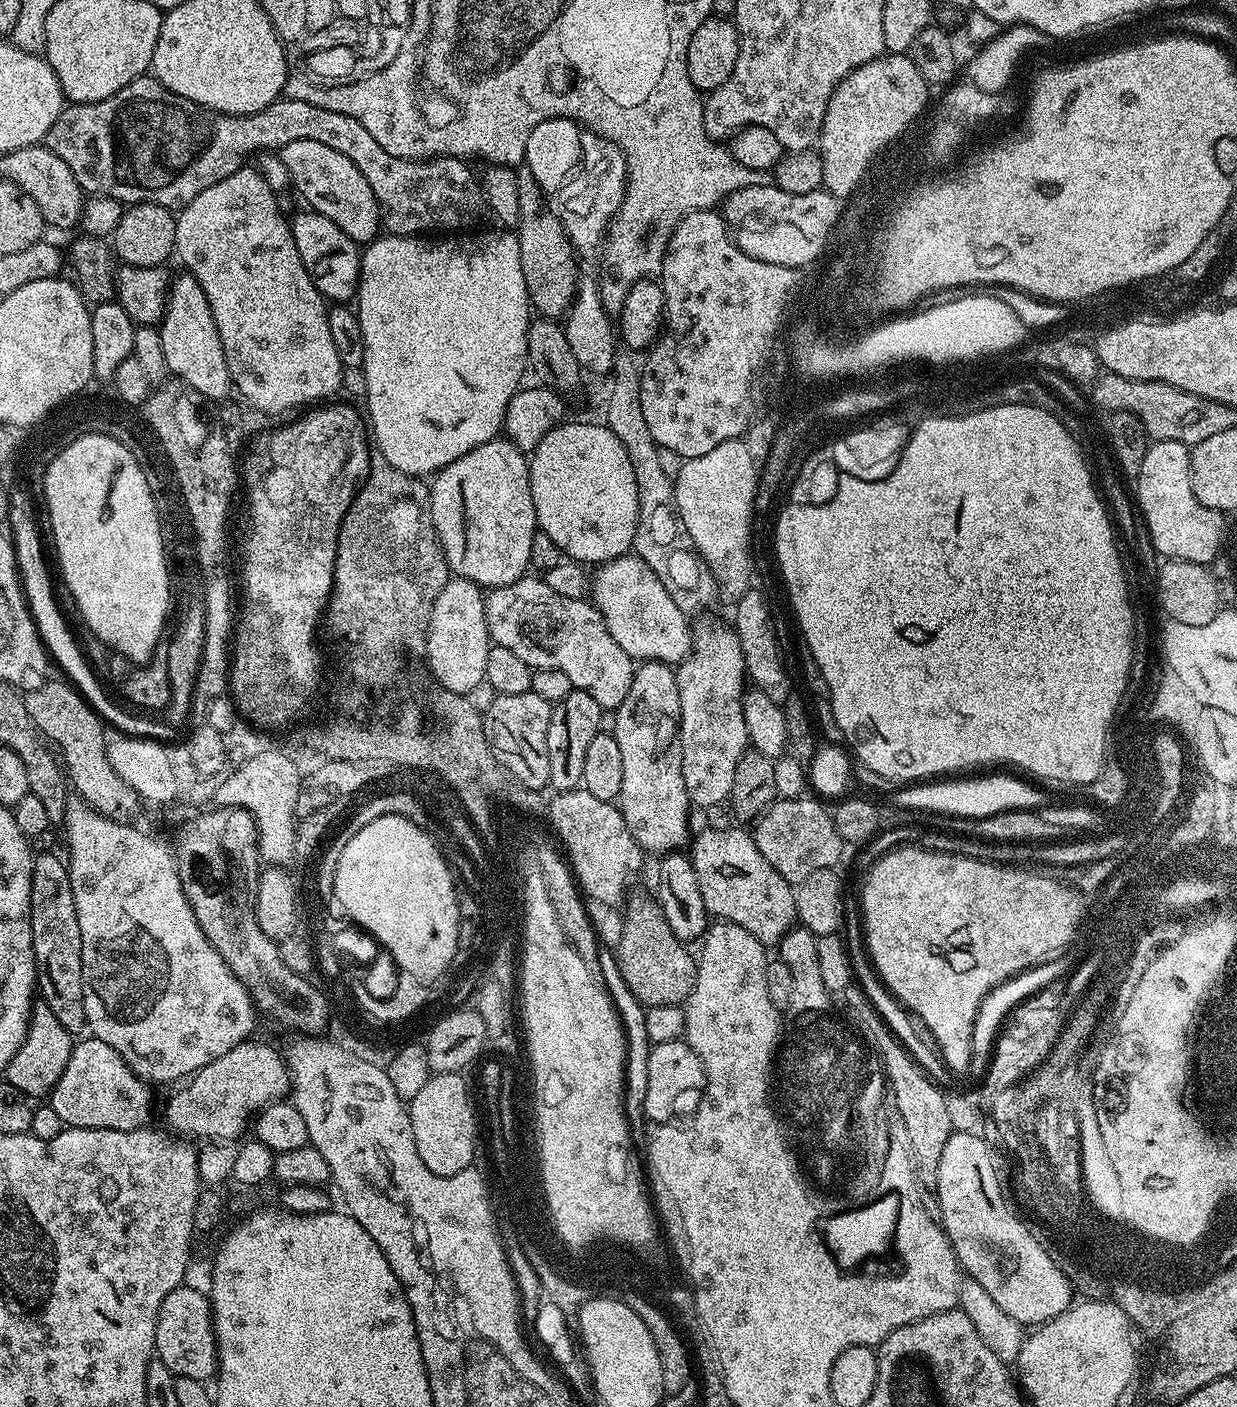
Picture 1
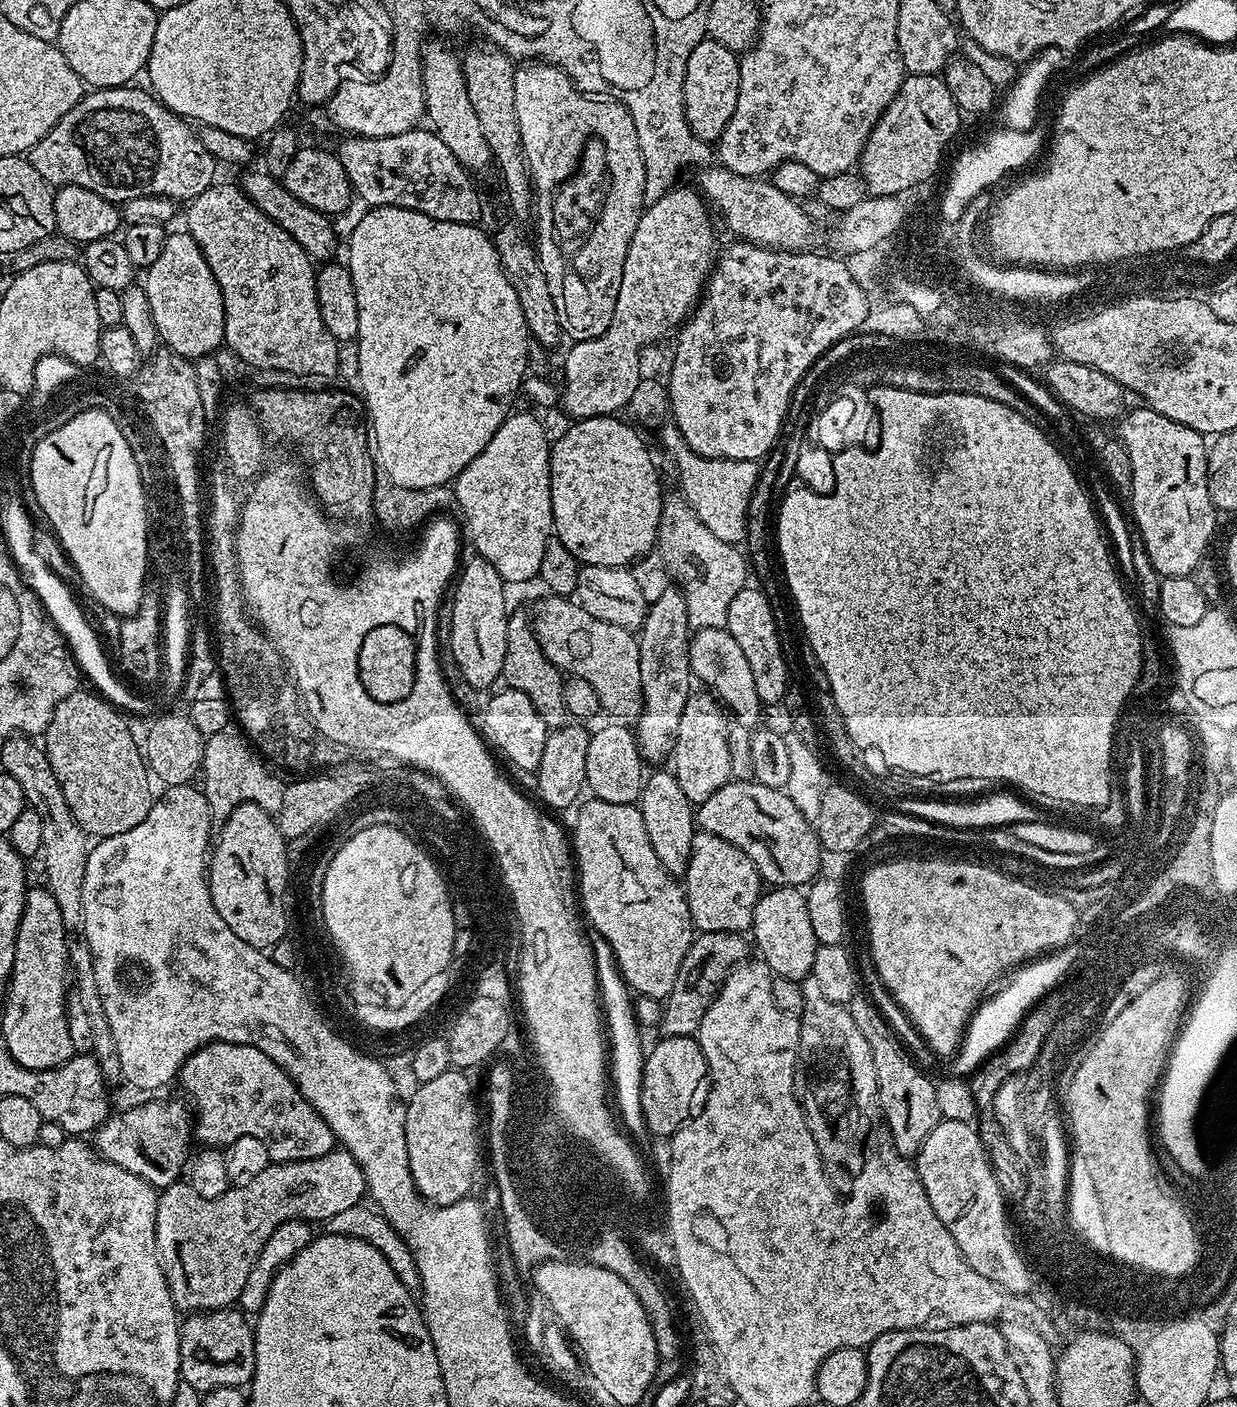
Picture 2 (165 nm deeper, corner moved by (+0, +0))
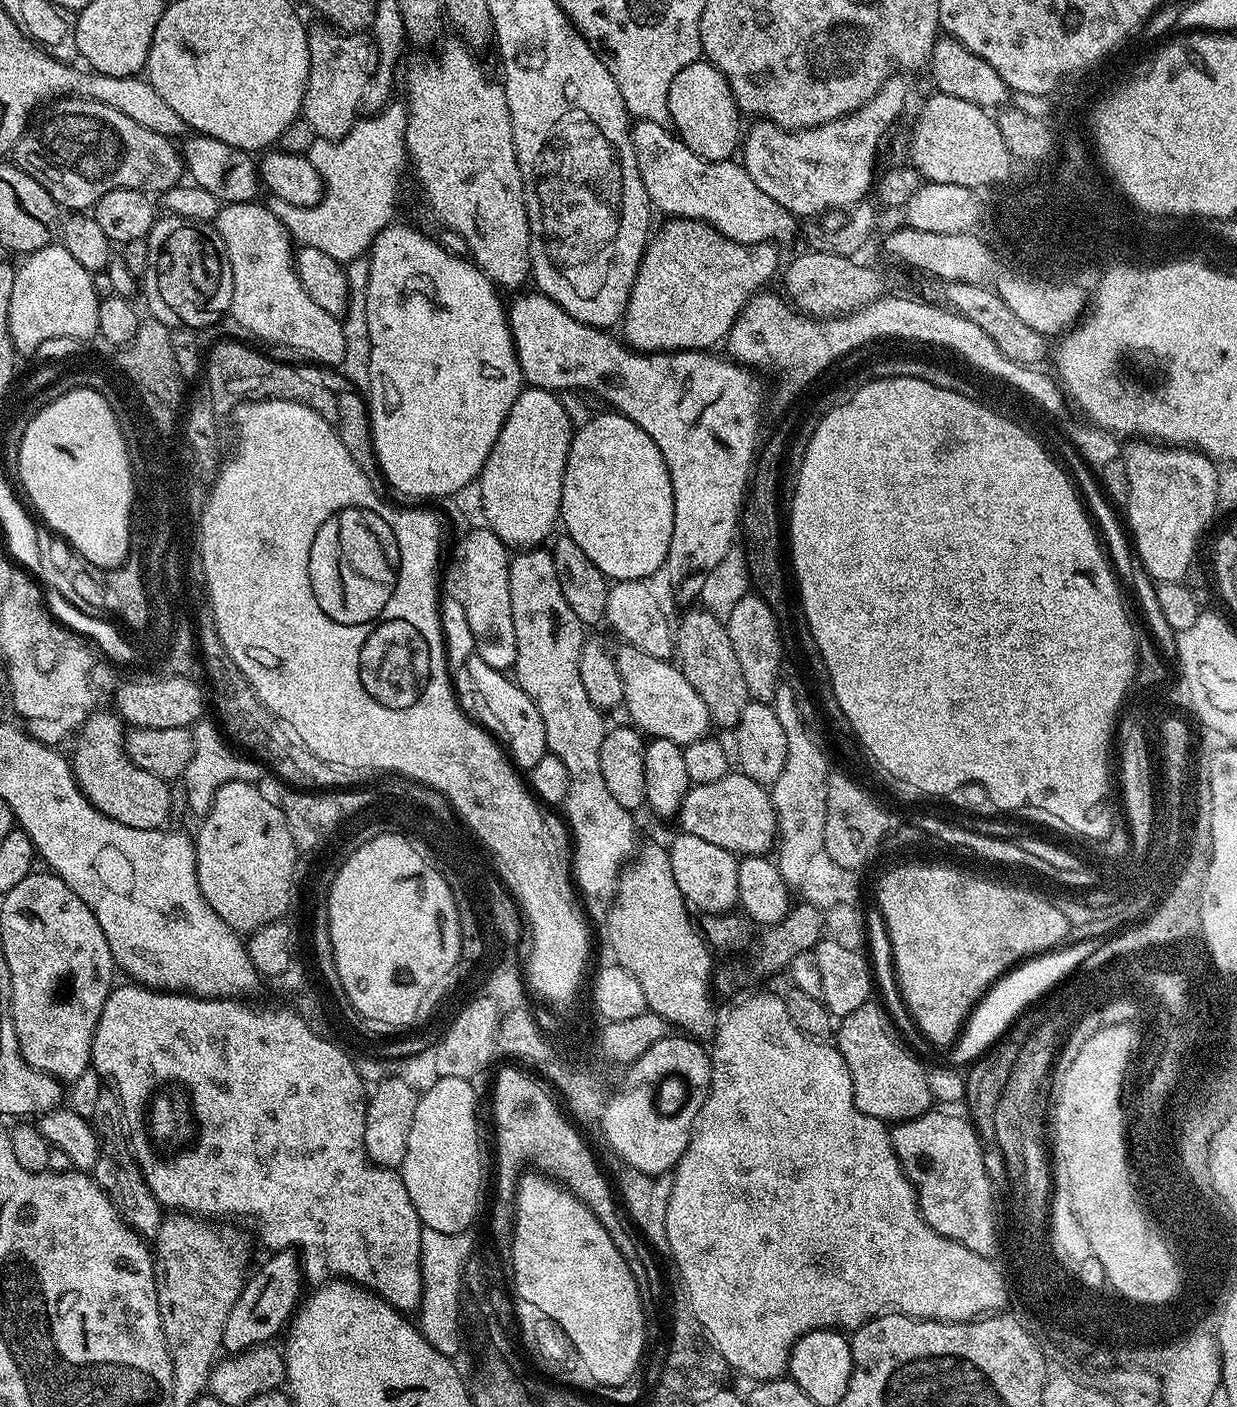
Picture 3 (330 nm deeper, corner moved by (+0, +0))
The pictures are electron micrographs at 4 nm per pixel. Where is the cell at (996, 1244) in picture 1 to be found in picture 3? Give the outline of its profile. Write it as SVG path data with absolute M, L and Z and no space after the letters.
M929 1110L913 1120L899 1121L891 1129L892 1148L920 1201L920 1212L924 1220L941 1232L947 1240L959 1240L962 1246L982 1255L992 1248L992 1224L989 1220L989 1201L992 1198L992 1182L983 1165L982 1140L976 1137L971 1123L963 1115L947 1116L944 1110Z

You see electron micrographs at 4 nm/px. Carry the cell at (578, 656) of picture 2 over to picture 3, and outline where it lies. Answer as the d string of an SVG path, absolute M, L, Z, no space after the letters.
M624 646L621 649L615 653L615 658L624 687L622 708L633 720L629 721L645 737L669 740L681 746L705 739L709 735L708 728L713 727L712 715L706 710L706 702L698 698L698 690L686 682L679 667L672 660L650 658L650 654L642 654L637 648Z

